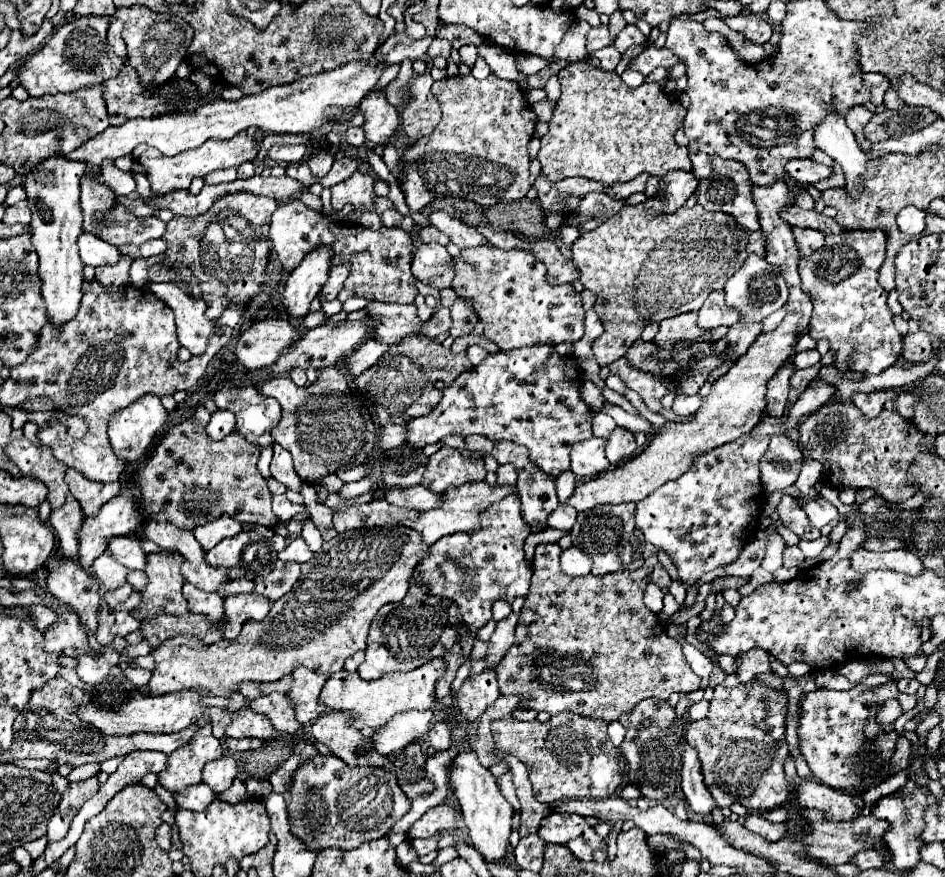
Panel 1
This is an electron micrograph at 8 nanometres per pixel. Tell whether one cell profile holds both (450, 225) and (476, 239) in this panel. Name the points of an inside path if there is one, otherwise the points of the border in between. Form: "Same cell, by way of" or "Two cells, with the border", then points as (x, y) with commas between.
Same cell, by way of (463, 231)

